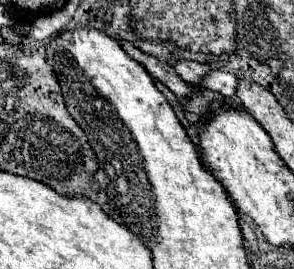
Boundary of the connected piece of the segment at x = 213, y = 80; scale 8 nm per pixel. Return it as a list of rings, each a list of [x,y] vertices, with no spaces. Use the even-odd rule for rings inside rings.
[[[211,70],[205,76],[205,80],[201,82],[199,88],[209,88],[209,90],[215,90],[215,92],[219,92],[223,96],[235,98],[237,84],[239,84],[239,78],[235,74],[229,74],[229,72],[223,72],[223,70]]]

